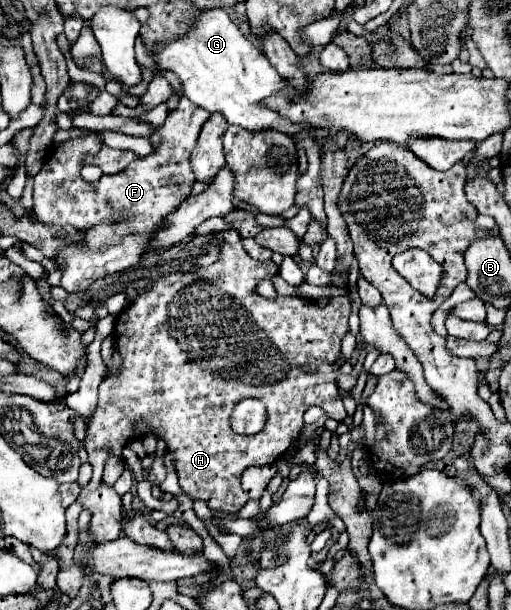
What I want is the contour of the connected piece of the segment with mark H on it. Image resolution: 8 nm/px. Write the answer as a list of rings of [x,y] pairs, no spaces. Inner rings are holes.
[[[237,230],[211,232],[211,236],[221,242],[219,260],[215,264],[161,278],[159,284],[137,296],[117,318],[115,340],[123,358],[123,368],[117,376],[103,380],[99,388],[99,406],[89,422],[85,438],[89,462],[93,464],[93,478],[83,488],[79,502],[93,514],[89,522],[93,544],[111,542],[111,538],[119,538],[121,534],[121,496],[101,482],[101,470],[107,462],[107,450],[121,456],[125,442],[137,434],[133,430],[135,422],[145,420],[161,438],[165,438],[169,450],[177,456],[179,486],[191,500],[203,500],[211,510],[237,512],[249,500],[241,488],[241,474],[249,466],[275,464],[299,440],[303,414],[309,406],[321,406],[339,422],[347,416],[335,384],[335,376],[339,372],[335,360],[341,352],[341,338],[349,332],[349,298],[335,296],[327,306],[319,306],[315,300],[307,304],[301,298],[291,296],[267,300],[259,296],[255,288],[261,280],[277,274],[277,264],[273,260],[253,260],[245,252]],[[247,396],[265,400],[269,412],[265,430],[255,436],[239,436],[229,426],[231,408]]]

